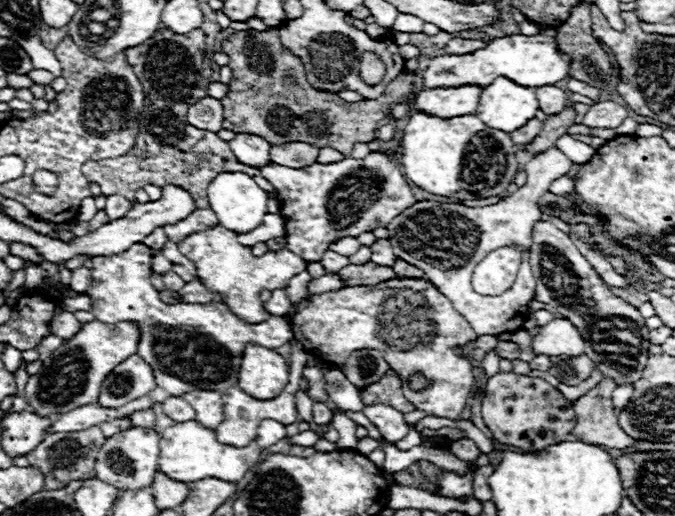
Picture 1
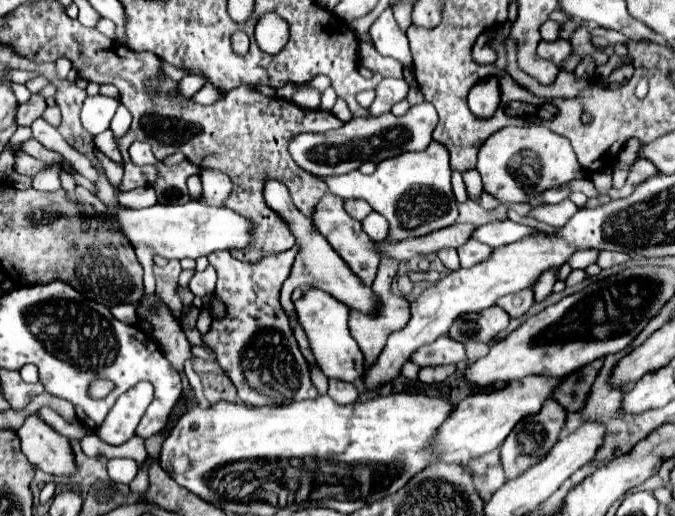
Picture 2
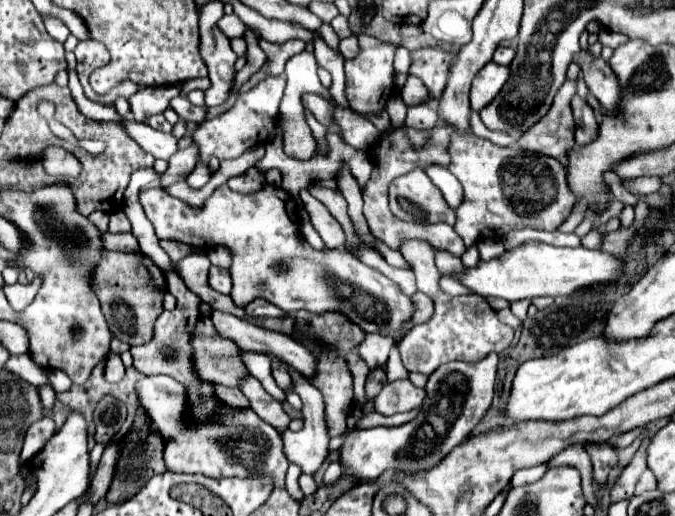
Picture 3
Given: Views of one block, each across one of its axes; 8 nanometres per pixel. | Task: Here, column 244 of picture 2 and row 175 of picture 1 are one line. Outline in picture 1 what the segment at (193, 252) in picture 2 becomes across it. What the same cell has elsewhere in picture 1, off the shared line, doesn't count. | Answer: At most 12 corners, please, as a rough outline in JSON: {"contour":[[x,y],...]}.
{"contour":[[242,172],[208,186],[220,226],[246,234],[262,224],[268,194]]}

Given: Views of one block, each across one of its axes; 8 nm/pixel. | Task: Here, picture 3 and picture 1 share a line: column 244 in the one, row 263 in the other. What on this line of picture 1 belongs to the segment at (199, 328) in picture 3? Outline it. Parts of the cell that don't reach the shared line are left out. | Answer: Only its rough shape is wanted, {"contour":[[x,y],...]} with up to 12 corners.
{"contour":[[350,264],[340,270],[346,286],[376,286],[396,278],[392,268]]}

